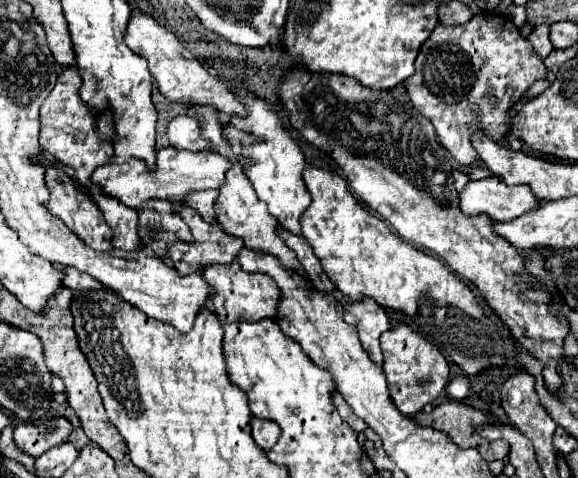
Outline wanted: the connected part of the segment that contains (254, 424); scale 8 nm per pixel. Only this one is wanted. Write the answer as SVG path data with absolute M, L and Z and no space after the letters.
M253 418L251 420L251 428L253 428L253 440L257 442L257 446L261 446L261 450L269 452L275 444L277 444L277 438L281 434L279 426L275 422L269 422L269 420L257 420Z

